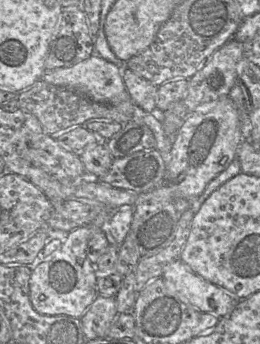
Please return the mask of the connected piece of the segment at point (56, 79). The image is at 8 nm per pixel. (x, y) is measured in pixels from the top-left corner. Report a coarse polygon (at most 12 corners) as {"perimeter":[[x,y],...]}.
{"perimeter":[[93,54],[42,79],[109,104],[131,99],[122,70]]}

